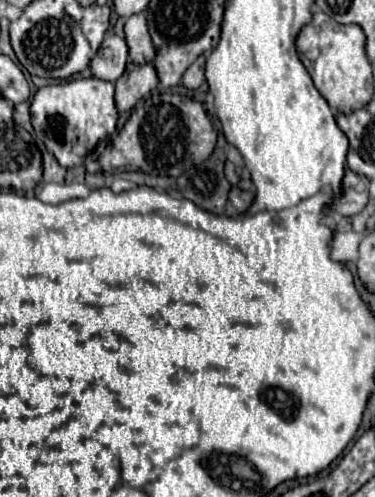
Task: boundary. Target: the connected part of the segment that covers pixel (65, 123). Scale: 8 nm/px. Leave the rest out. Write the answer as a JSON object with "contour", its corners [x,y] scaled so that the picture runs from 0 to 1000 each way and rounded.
{"contour":[[[256,155],[192,159],[171,171],[128,171],[96,183],[85,211],[85,256],[123,300],[149,316],[165,336],[203,336],[224,316],[309,260],[315,219],[304,211],[304,167]]]}

